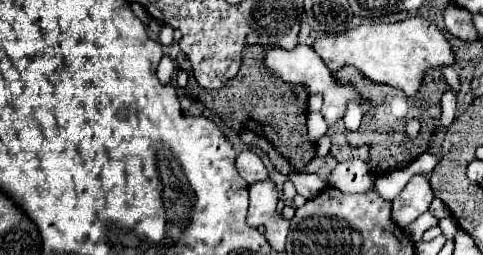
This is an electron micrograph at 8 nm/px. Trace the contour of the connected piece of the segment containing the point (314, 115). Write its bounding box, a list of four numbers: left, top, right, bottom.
[307,112,328,143]

